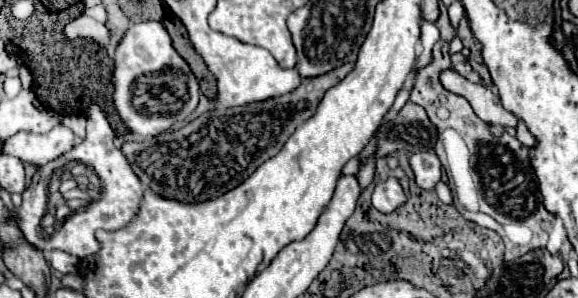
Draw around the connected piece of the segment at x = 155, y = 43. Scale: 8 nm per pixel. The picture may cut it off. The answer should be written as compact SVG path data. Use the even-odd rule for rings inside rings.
M157 20L139 22L127 30L115 50L113 84L113 98L119 116L131 132L137 132L141 136L155 136L171 128L173 124L185 120L199 104L197 78L193 76L189 64L173 48L171 36L165 26Z

